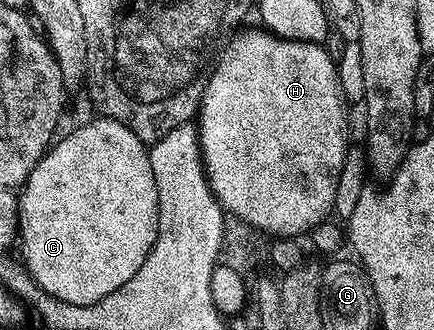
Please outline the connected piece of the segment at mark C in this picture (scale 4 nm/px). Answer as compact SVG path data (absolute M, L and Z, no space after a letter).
M102 115L96 116L96 118L96 121L91 121L88 125L73 130L68 137L61 138L62 136L60 136L43 154L42 159L37 163L37 167L27 176L27 180L21 189L21 208L19 210L21 245L23 241L21 257L26 264L27 271L46 293L61 299L65 303L77 303L78 305L92 305L109 295L113 295L113 291L125 287L125 283L129 283L129 279L133 279L133 275L137 275L137 271L141 271L149 251L155 246L155 241L159 238L157 183L153 175L148 146L133 131L129 131L129 127L111 121L108 117Z

